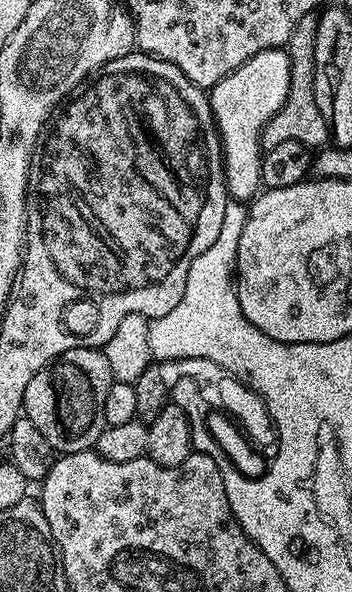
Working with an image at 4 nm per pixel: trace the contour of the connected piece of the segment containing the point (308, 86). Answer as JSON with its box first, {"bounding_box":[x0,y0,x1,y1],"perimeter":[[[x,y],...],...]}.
{"bounding_box":[260,16,329,152],"perimeter":[[[307,16],[298,22],[294,34],[288,40],[286,51],[290,58],[290,90],[282,110],[278,110],[278,114],[274,114],[274,118],[270,118],[262,130],[260,146],[264,152],[274,150],[274,146],[282,146],[282,142],[302,142],[313,150],[323,149],[329,143],[328,117],[318,110],[314,94],[314,42],[317,30],[316,16]]]}

